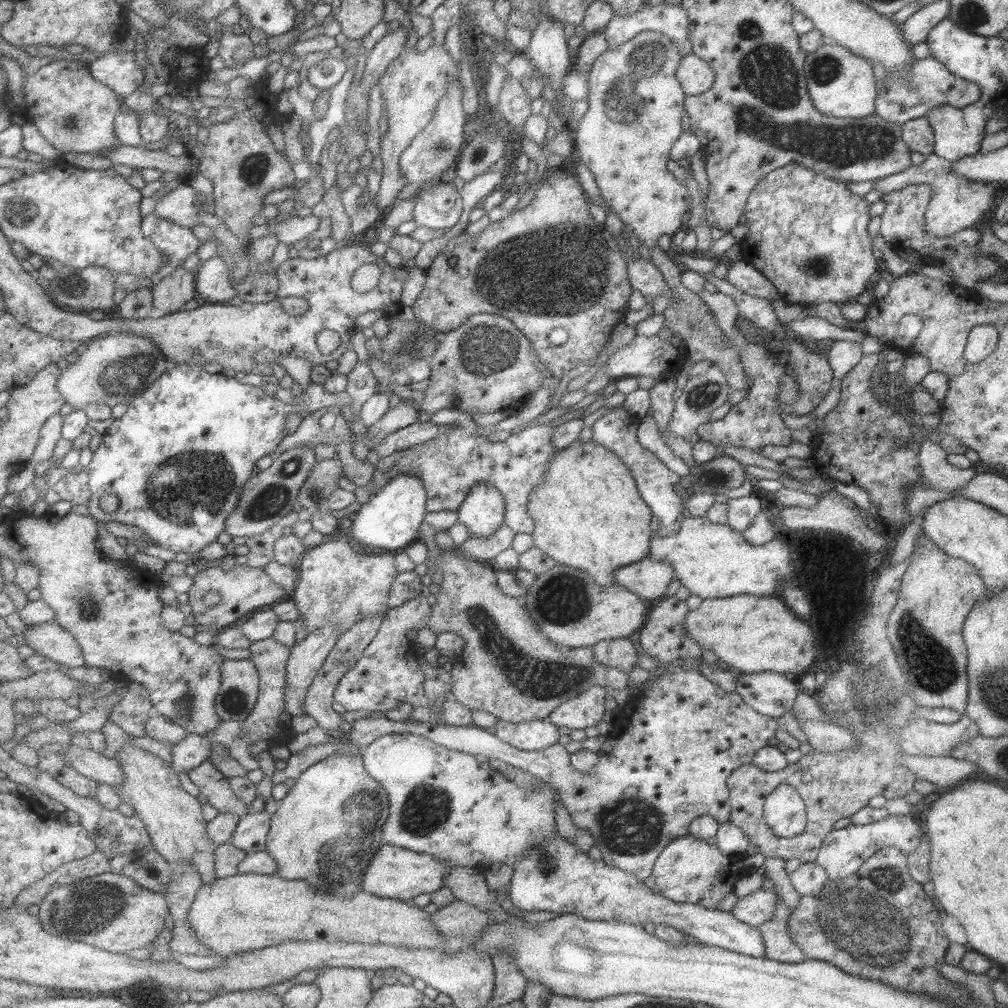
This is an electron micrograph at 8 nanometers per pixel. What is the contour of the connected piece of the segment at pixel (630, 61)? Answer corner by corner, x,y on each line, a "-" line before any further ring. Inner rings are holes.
643,31
613,50
606,49
591,64
588,72
591,86
587,96
589,107
574,127
575,149
579,152
579,159
593,174
601,198
619,216
624,224
623,230
634,244
645,244
649,250
656,246
662,234
672,235
682,227
680,217
688,210
686,185
679,184
668,172
668,152
682,132
681,117
686,96
676,80
680,58
671,40
653,31

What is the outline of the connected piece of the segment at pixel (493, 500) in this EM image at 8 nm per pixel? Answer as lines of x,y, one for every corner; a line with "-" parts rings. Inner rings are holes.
477,484
458,512
460,523
466,526
470,535
486,537
506,523
506,499
499,488

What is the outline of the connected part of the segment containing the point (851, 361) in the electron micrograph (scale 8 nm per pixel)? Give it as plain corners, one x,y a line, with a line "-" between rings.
834,341
825,357
832,370
831,386
839,386
841,379
860,361
861,345
859,342

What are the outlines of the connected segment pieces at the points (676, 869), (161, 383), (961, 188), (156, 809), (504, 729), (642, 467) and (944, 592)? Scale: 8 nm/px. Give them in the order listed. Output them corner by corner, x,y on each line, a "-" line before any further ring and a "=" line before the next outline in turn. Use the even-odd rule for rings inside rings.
689,834
674,838
663,847
654,862
653,877
654,886
665,898
673,902
698,904
703,908
715,909
719,900
724,896
730,896
733,892
733,884
729,877
729,866
736,859
741,860
741,870
747,866
747,872
761,871
765,857
761,853
753,855
724,855
714,844
707,844
=
171,365
165,374
162,374
153,385
147,390
144,390
143,394
140,394
130,405
128,405
128,411
125,413
125,416
114,420
103,435
98,449
93,452
92,460
86,468
90,474
90,488
92,492
91,501
87,504
89,514
95,519
98,519
101,523
118,521
125,525
138,527
143,530
145,537
148,538
146,542
149,545
161,546
167,550
171,550
171,552
175,552
175,555
184,555
190,561
200,560
201,549
211,544
211,542
217,542
216,540
219,534
221,534
221,532
226,532
226,522
230,515
235,512
235,508
239,506
239,500
241,500
243,496
243,486
245,486
251,478
255,478
255,464
259,464
263,456
273,453
287,436
285,434
285,418
293,413
300,414
305,411
312,413
329,406
352,406
354,403
353,397
348,391
332,393
326,389
324,384
319,383
311,383
308,387
303,389
300,398
301,400
299,401
295,400
292,403
283,403
281,400
275,398
273,394
271,395
264,392
261,386
255,387
251,384
244,384
239,380
235,380
234,377
224,376
221,372
210,374
203,369
203,365
-
107,493
115,493
119,496
119,500
121,500
119,510
113,512
113,514
103,512
103,508
101,508
101,498
=
929,154
919,166
911,165
909,168
890,174
889,176
875,179
872,189
877,192
888,193
914,184
928,184
931,187
930,201
924,212
924,231
937,238
951,236
963,229
969,229
977,220
991,216
997,201
993,198
996,184
991,182
971,182
952,172
952,162
=
133,736
125,743
125,746
119,752
123,772
125,772
126,781
121,786
115,786
116,791
122,798
122,801
134,807
135,812
143,819
146,829
151,835
151,840
155,848
172,864
180,862
192,862
196,869
201,873
204,884
211,884
218,879
216,871
216,843
209,834
208,826
210,821
203,818
203,806
197,800
196,796
189,794
181,787
179,776
172,768
172,763
163,762
159,756
148,751
143,751
133,745
=
549,718
523,723
500,720
494,733
513,746
529,751
545,750
561,738
559,726
=
617,406
593,422
591,440
606,447
607,450
614,451
622,462
626,463
637,484
639,495
645,500
651,514
655,516
658,526
668,532
676,526
677,516
682,514
683,498
675,493
675,484
681,476
671,472
652,452
641,448
636,439
639,421
638,415
631,414
623,406
=
919,537
914,542
913,552
909,557
909,566
901,577
899,594
896,603
886,621
885,635
893,652
897,654
897,662
905,674
905,686
919,707
950,708
964,714
967,704
967,676
965,676
965,644
961,638
961,624
965,622
972,606
990,595
982,578
973,565
944,554
928,540

